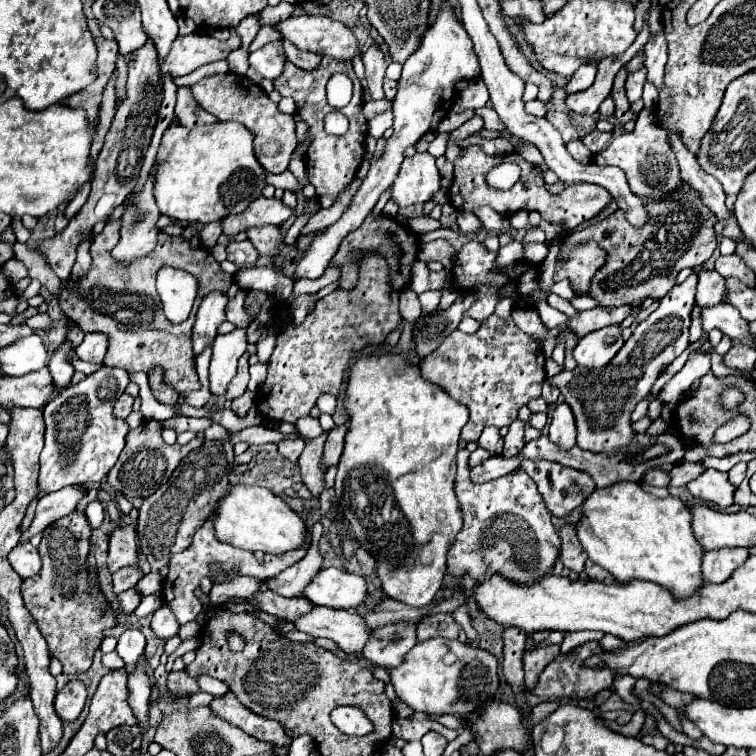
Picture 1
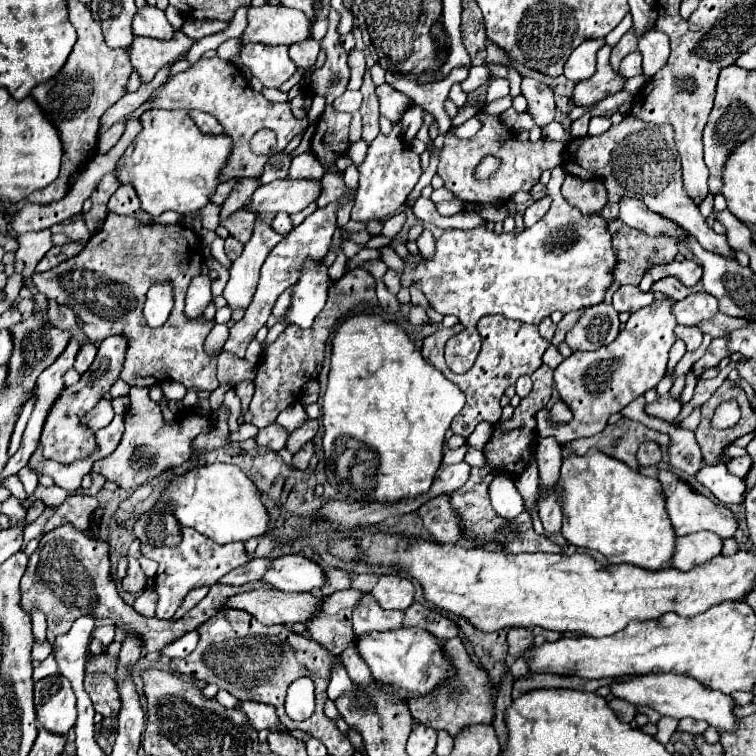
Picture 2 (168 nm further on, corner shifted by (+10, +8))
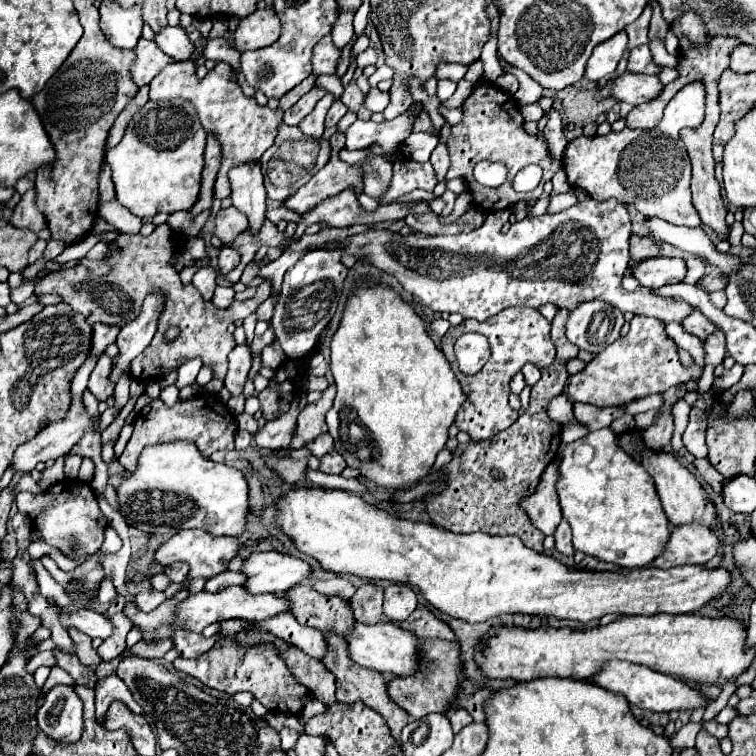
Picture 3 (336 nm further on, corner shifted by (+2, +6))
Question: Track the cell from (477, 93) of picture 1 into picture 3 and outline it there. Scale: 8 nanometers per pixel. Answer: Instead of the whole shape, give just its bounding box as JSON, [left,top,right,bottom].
[496,73,520,95]

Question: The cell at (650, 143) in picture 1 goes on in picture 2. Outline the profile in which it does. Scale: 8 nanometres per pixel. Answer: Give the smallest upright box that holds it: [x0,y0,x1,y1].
[562,115,734,259]

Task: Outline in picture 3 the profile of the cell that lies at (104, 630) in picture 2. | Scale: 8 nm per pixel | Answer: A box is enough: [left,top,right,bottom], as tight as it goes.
[60,609,112,639]

